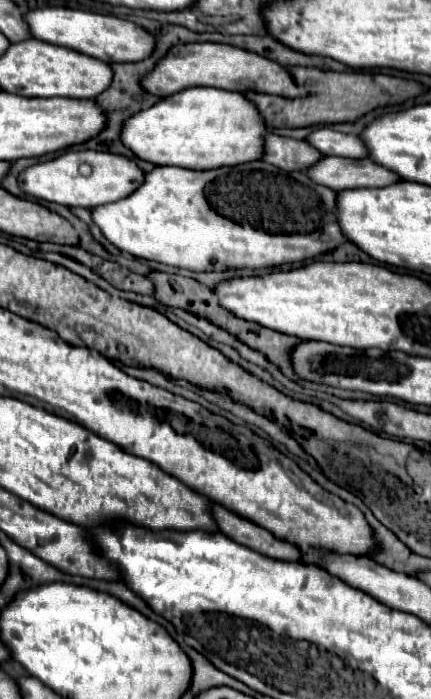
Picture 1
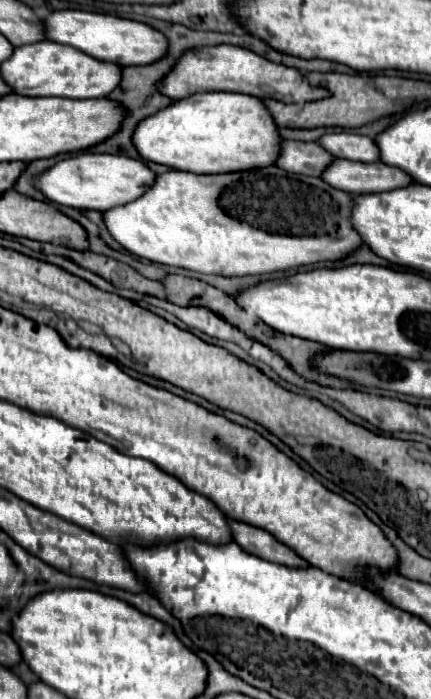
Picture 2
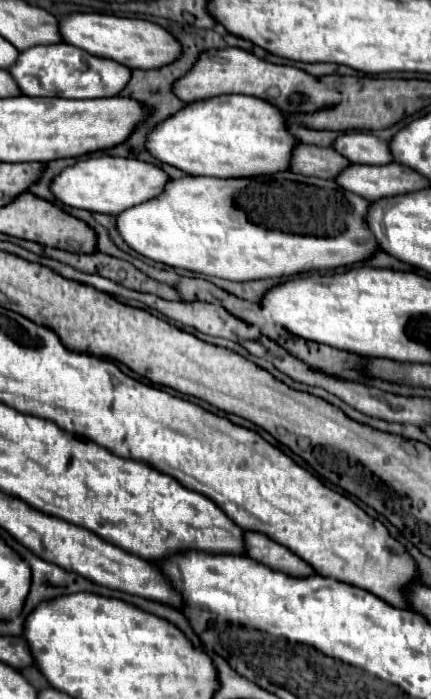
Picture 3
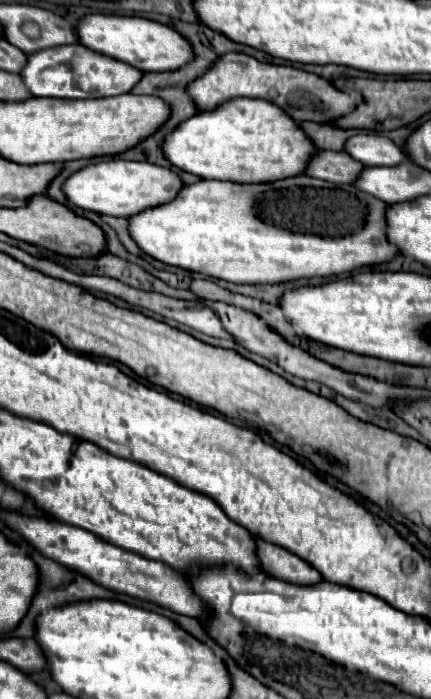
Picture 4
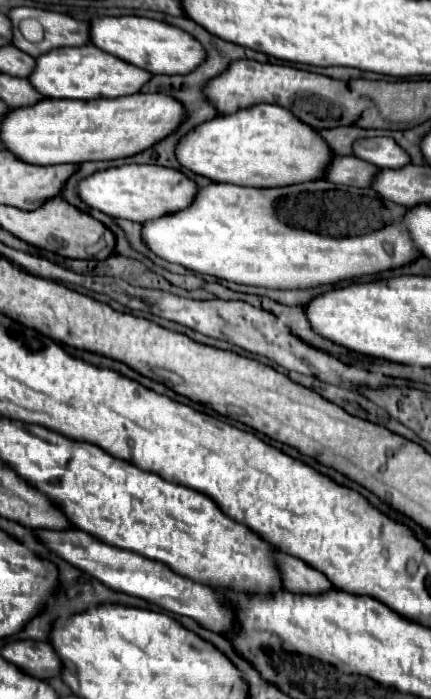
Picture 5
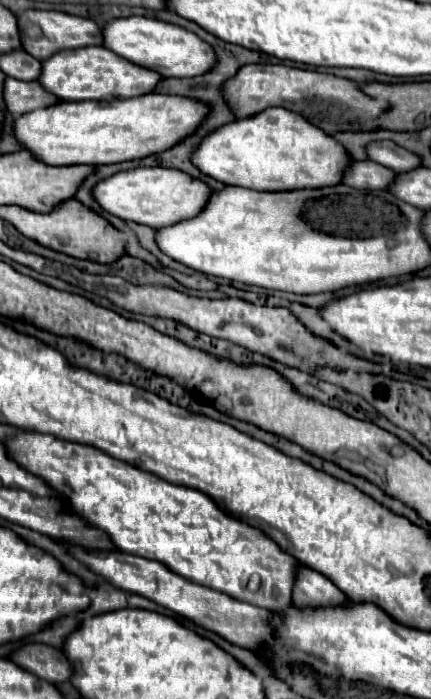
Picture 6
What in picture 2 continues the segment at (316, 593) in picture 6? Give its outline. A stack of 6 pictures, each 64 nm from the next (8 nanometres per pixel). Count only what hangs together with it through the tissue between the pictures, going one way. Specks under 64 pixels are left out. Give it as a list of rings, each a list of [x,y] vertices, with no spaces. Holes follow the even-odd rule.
[[[228,520],[228,522],[230,522],[230,528],[234,532],[234,542],[242,550],[248,550],[248,554],[254,554],[258,558],[264,558],[266,562],[282,564],[288,568],[308,568],[310,566],[294,550],[290,550],[282,542],[274,540],[272,534],[268,534],[260,528],[242,524],[242,522],[234,522],[234,520]]]

